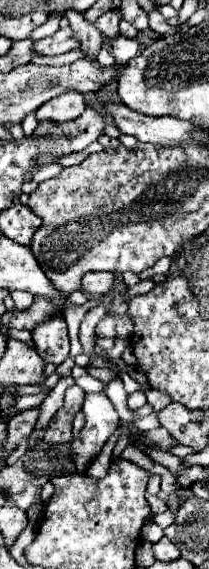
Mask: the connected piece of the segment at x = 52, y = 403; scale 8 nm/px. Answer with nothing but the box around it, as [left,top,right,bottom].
[35,381,75,428]

